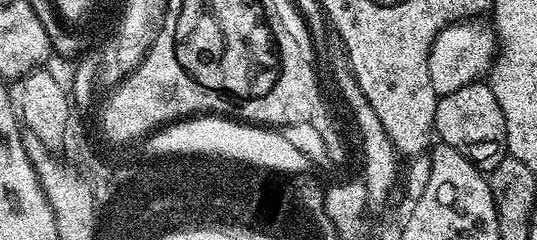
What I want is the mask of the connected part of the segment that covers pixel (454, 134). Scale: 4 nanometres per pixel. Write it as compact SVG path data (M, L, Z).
M484 80L466 84L458 92L445 94L437 101L434 134L443 145L452 146L481 172L498 168L508 154L506 116L502 116L498 96L494 96L491 85Z

